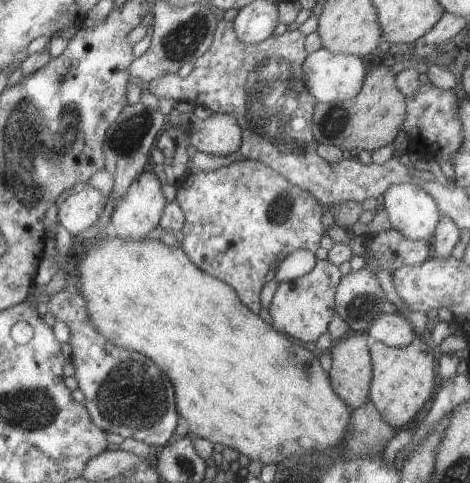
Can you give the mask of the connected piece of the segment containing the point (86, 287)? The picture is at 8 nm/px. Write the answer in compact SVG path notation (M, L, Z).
M111 233L105 239L101 239L98 237L99 241L97 244L91 244L90 247L86 248L85 254L80 257L79 262L76 264L77 272L80 276L80 294L84 296L84 299L88 304L88 315L92 325L97 329L97 332L100 332L109 342L112 342L114 345L117 345L119 348L128 349L129 351L137 351L138 353L145 354L147 358L151 358L155 364L159 364L159 368L161 368L161 372L165 372L169 378L171 378L171 382L173 382L173 386L177 388L177 410L179 411L180 416L185 416L185 420L187 420L190 434L192 436L203 436L207 440L213 442L219 442L225 447L229 447L235 450L238 450L240 454L245 454L245 456L249 456L251 460L261 460L263 464L269 464L269 460L271 462L281 462L283 458L287 458L287 456L291 456L291 454L299 454L299 456L303 456L305 454L313 454L315 455L317 451L321 451L322 454L325 454L327 451L331 451L335 453L335 448L339 443L342 443L342 438L345 433L348 433L348 424L352 409L348 407L342 400L340 396L337 396L337 393L333 390L333 387L330 383L330 376L326 373L321 364L319 362L320 354L314 350L313 347L310 347L305 344L301 344L297 342L297 340L292 337L286 336L283 333L280 333L275 327L268 324L265 320L261 319L261 316L251 312L249 308L245 306L241 302L241 299L238 297L238 294L233 290L233 287L230 287L226 282L219 280L218 278L212 277L208 275L206 272L203 272L188 256L185 254L185 251L179 245L173 245L172 247L169 245L165 245L163 241L157 239L150 238L142 238L141 240L136 241L135 239L122 239L119 235L115 233Z

